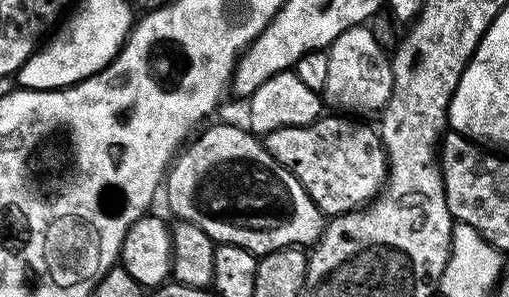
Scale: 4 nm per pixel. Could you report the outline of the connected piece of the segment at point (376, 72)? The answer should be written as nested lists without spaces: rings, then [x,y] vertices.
[[[357,25],[349,27],[347,30],[339,34],[335,42],[326,49],[328,56],[327,80],[321,91],[324,103],[333,110],[339,112],[350,112],[353,114],[361,114],[357,112],[374,112],[380,113],[393,92],[394,74],[393,65],[388,53],[383,52],[376,36],[368,29],[368,25]]]

